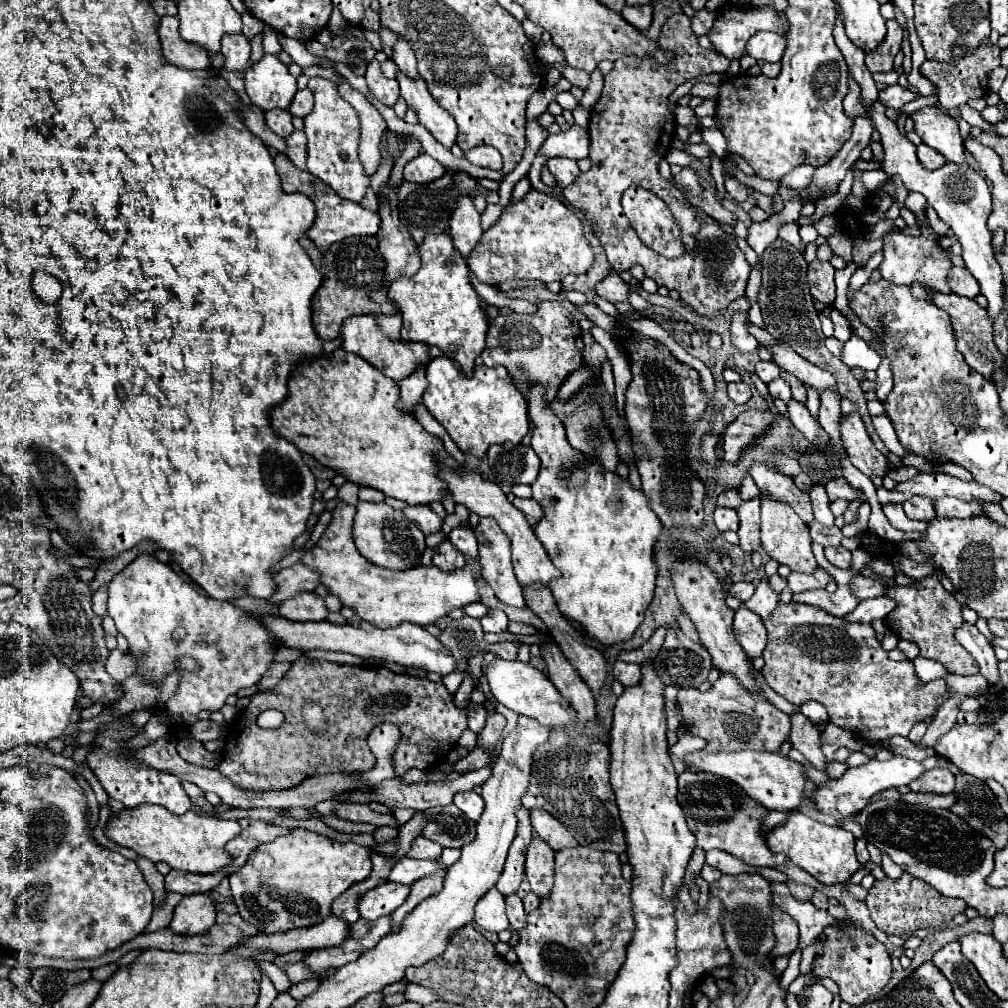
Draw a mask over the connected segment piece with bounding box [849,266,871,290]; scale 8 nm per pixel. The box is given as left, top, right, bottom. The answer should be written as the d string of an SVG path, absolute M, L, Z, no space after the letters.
M863 266L863 268L857 268L857 270L855 270L855 274L851 276L849 290L857 290L857 288L861 288L861 286L869 280L869 276L871 276L871 272L867 272L867 268L865 268L865 266Z

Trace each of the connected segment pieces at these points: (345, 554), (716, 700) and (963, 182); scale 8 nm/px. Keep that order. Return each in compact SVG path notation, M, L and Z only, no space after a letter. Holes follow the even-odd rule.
M337 502L331 516L333 518L323 536L311 550L307 550L307 554L303 554L301 562L305 562L305 566L313 566L313 570L321 574L321 584L329 594L337 596L343 606L349 606L361 620L373 624L375 628L391 628L405 620L419 626L429 626L447 616L451 608L461 608L479 600L475 586L475 576L479 576L477 560L467 562L463 570L455 570L451 574L441 572L435 566L385 570L363 558L355 548L351 534L355 506Z
M721 674L719 680L705 692L697 688L683 688L677 696L683 722L689 732L705 738L709 752L733 752L733 750L769 750L779 752L781 744L789 740L791 718L775 708L761 694L749 694L733 674ZM745 736L745 740L741 738Z
M849 76L849 92L843 98L843 110L849 118L863 116L873 122L873 128L879 132L881 144L885 150L881 170L885 170L885 174L889 176L899 176L909 192L921 192L927 198L927 202L935 208L939 218L951 226L951 230L955 232L955 236L959 238L963 246L963 260L965 260L967 270L975 276L975 280L981 286L981 294L989 300L989 306L987 306L989 318L995 320L1003 308L1003 274L993 256L991 234L987 230L987 218L991 214L991 192L989 192L987 180L979 172L975 172L967 162L961 162L961 164L947 162L939 170L925 170L915 154L915 144L909 142L907 136L899 132L897 124L885 116L885 106L879 100L873 102L871 106L863 104L861 88L851 76Z

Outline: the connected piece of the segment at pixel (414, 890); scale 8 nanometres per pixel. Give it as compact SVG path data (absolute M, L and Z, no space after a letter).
M433 874L433 876L429 876L429 878L417 880L417 882L413 882L413 884L409 886L409 898L403 902L403 906L399 906L399 908L391 914L391 918L393 918L393 932L399 930L403 918L405 918L419 902L423 902L425 898L437 894L437 892L443 888L443 880L445 880L445 874Z

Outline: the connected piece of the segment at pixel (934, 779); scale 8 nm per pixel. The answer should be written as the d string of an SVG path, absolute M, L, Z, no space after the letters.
M933 768L921 774L921 778L909 784L913 792L933 792L933 794L949 794L955 788L955 774L947 768Z

